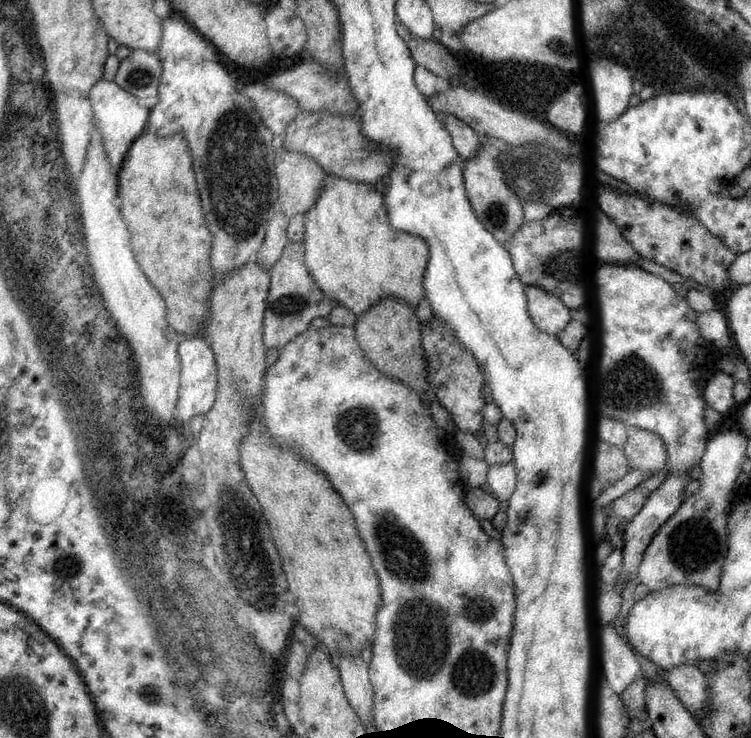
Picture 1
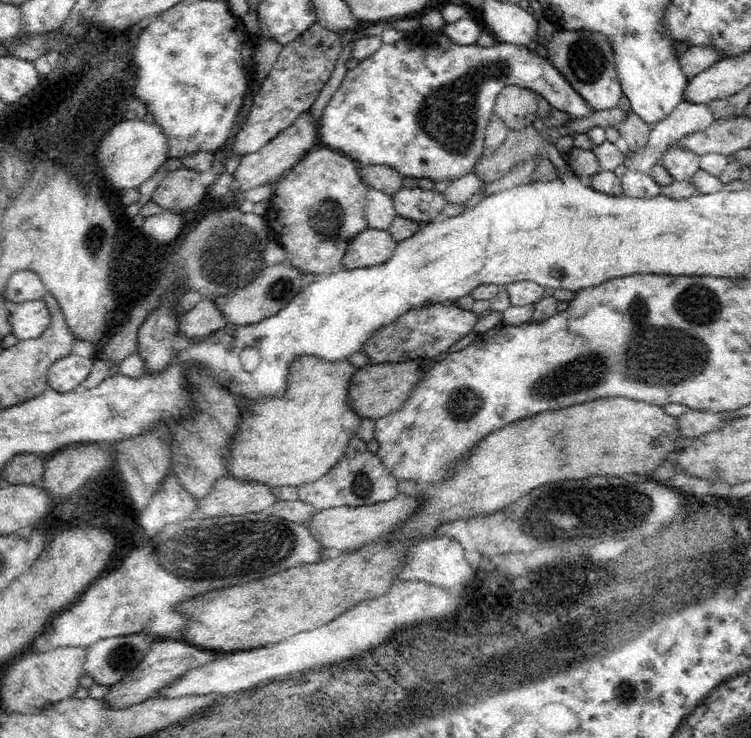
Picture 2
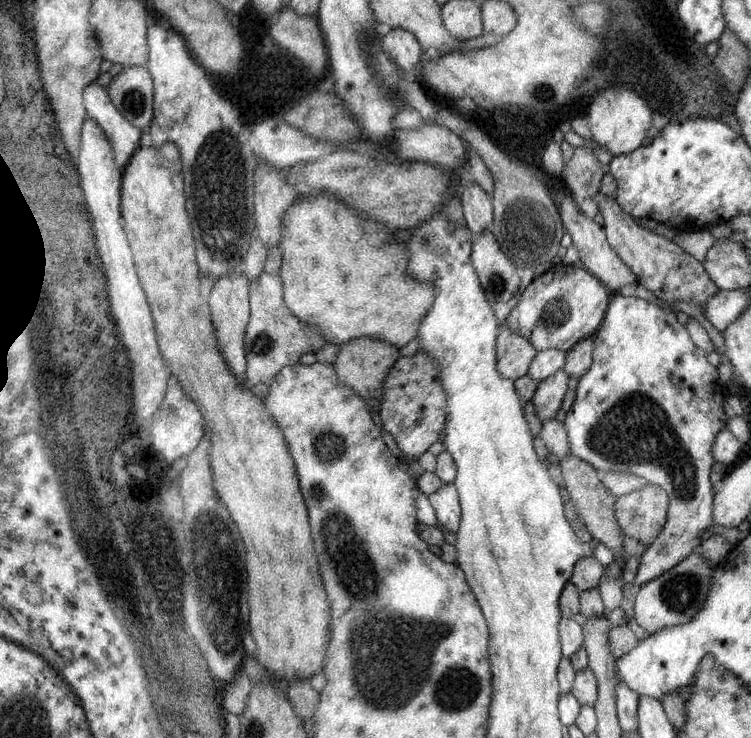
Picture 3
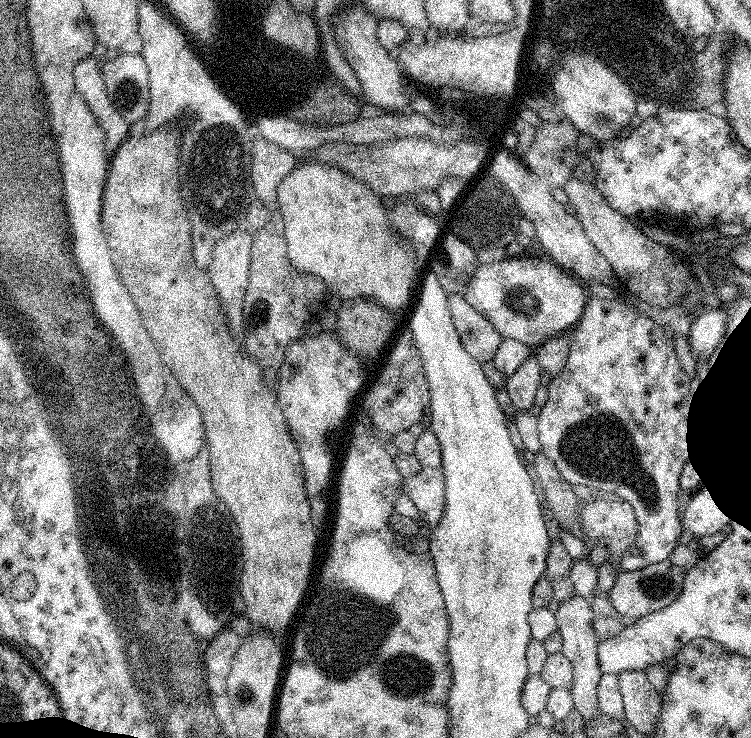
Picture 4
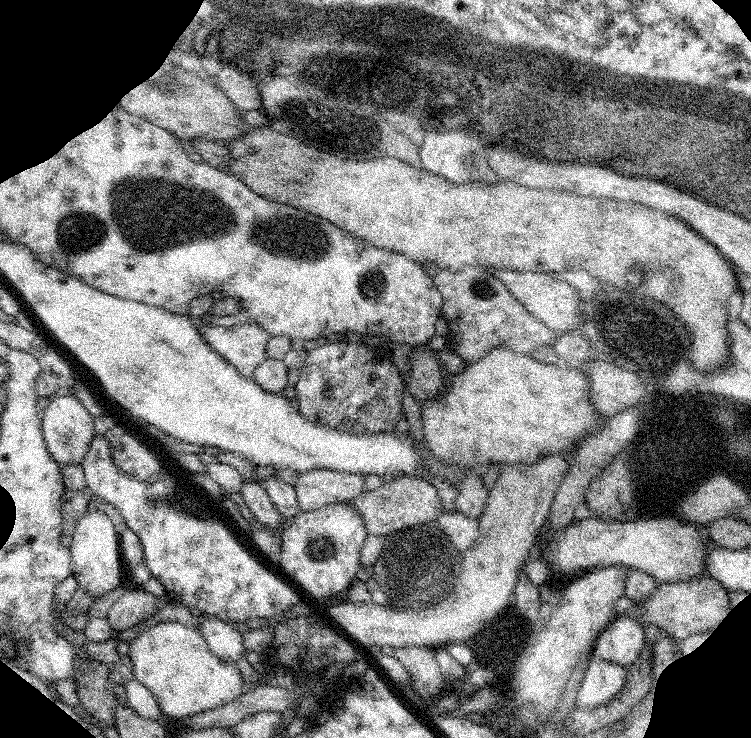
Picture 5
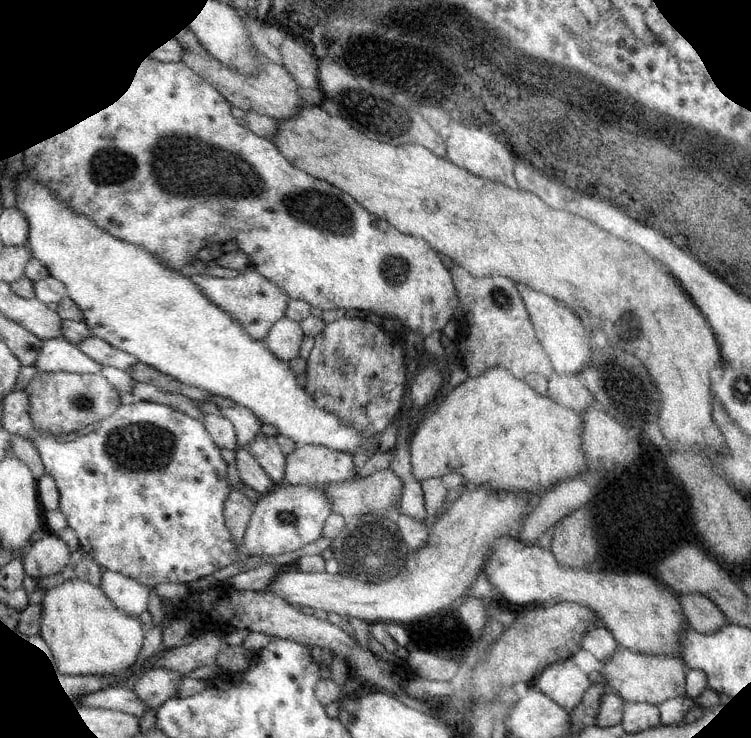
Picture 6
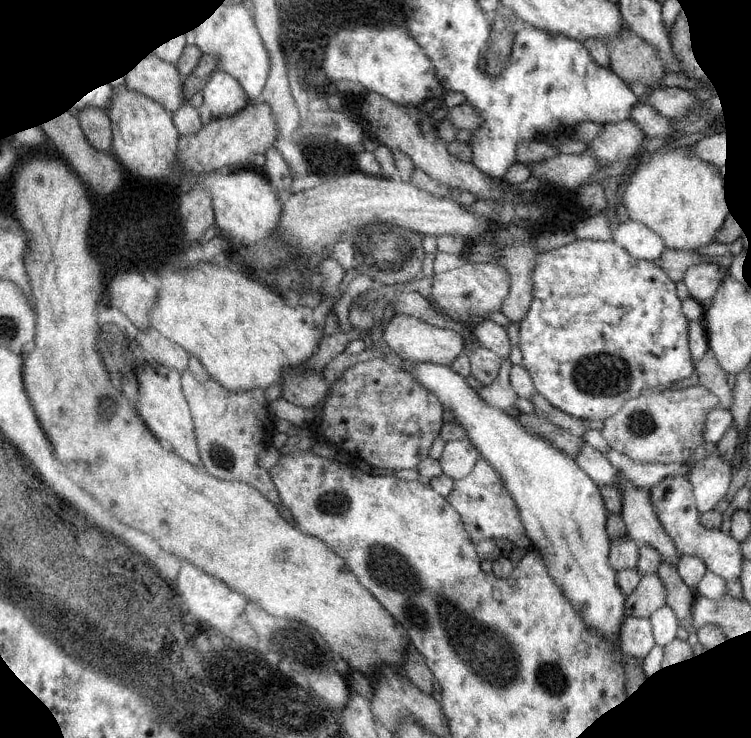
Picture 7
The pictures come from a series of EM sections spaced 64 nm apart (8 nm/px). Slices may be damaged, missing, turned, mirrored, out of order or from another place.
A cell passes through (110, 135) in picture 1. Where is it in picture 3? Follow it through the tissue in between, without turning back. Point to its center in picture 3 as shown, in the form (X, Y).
(127, 137)

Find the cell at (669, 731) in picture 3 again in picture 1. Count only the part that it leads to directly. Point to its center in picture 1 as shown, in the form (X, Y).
(671, 722)

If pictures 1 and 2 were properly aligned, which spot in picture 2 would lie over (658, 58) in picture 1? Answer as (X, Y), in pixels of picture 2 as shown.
(109, 95)

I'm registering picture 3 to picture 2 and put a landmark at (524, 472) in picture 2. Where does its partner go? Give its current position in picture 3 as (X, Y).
(253, 521)

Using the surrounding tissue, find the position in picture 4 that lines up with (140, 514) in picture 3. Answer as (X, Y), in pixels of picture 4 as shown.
(145, 505)

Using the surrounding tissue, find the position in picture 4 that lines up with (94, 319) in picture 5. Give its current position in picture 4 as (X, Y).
(481, 614)

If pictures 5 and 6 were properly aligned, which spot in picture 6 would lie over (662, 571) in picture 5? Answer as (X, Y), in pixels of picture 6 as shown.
(619, 628)

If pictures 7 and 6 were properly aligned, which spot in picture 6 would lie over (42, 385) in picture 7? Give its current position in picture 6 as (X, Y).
(695, 339)

